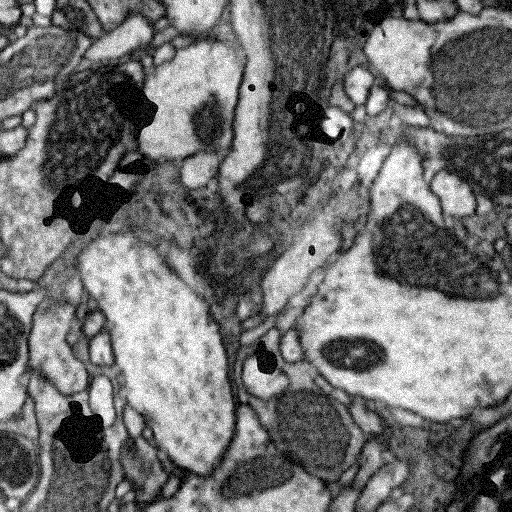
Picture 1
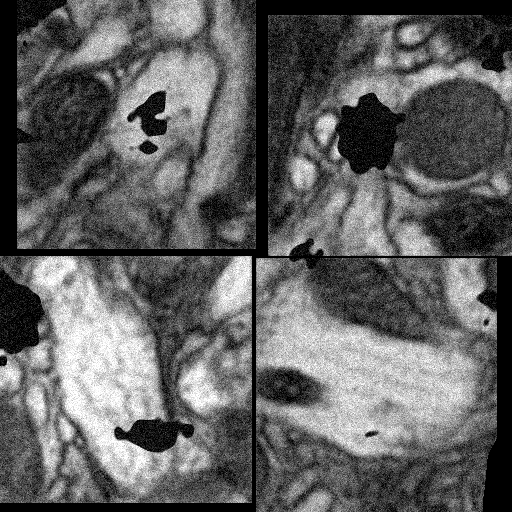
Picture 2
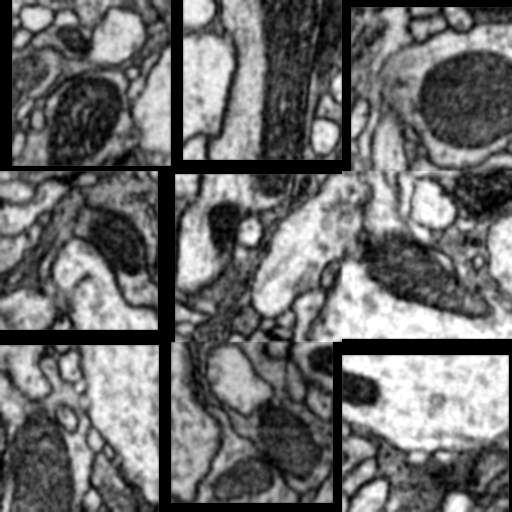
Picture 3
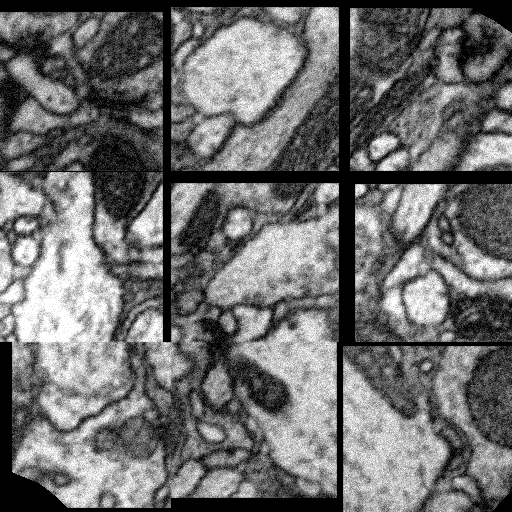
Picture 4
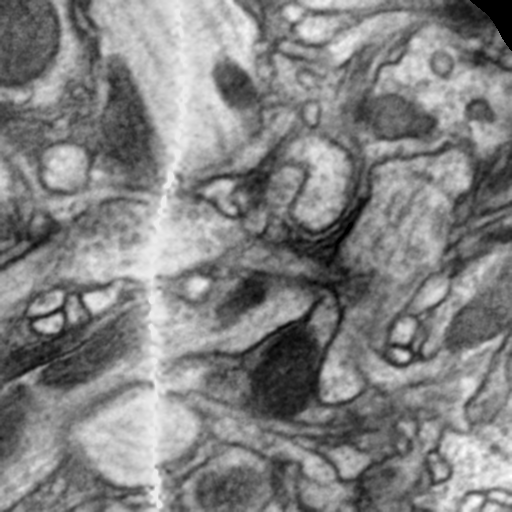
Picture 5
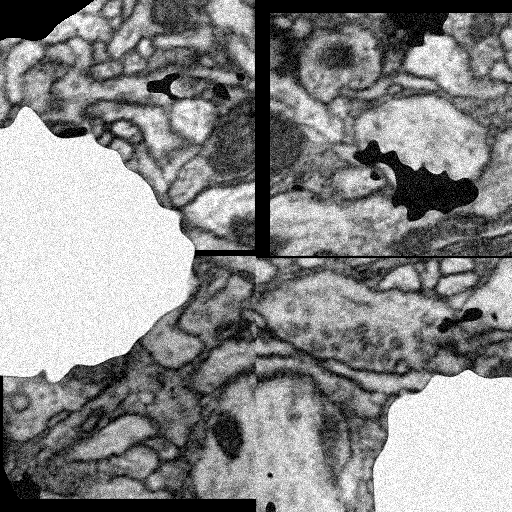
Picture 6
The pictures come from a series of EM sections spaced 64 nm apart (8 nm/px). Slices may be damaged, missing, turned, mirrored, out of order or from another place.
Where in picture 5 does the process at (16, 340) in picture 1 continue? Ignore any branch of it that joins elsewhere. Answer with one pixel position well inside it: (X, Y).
(489, 454)

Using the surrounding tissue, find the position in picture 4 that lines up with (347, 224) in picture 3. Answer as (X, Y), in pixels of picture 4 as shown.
(322, 271)

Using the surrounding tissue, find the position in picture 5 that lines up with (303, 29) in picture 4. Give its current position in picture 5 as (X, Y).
(71, 456)

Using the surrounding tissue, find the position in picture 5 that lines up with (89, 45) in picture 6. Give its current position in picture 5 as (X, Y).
(454, 429)

